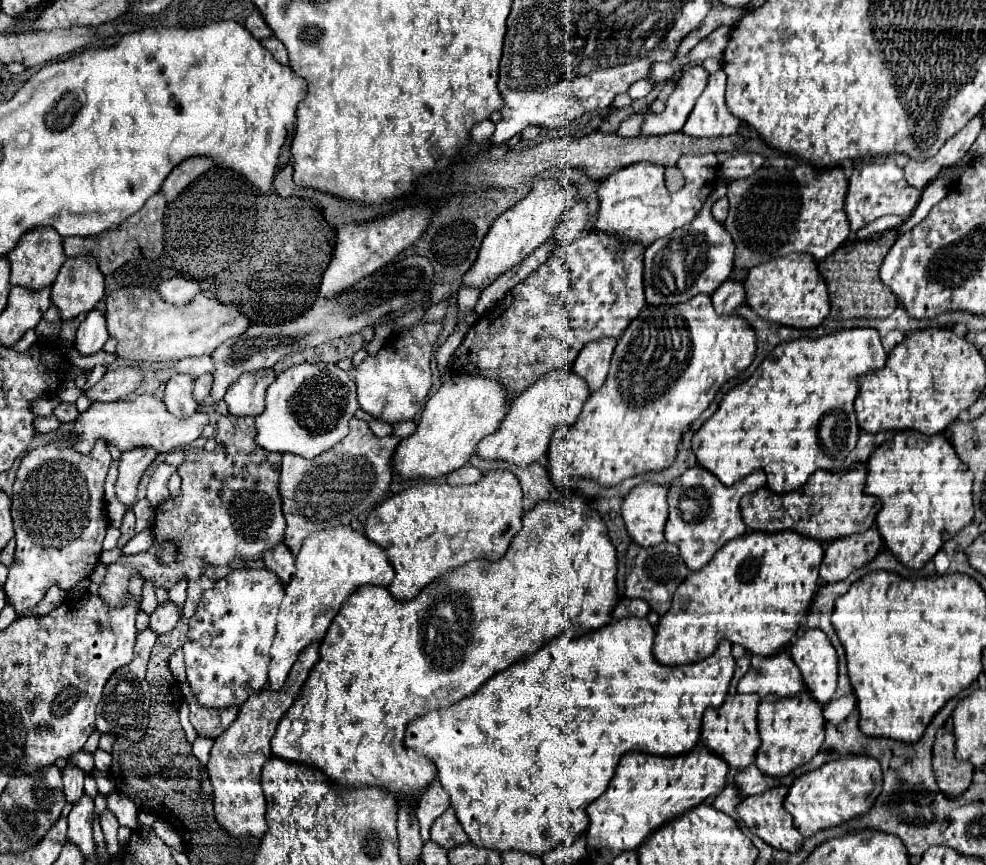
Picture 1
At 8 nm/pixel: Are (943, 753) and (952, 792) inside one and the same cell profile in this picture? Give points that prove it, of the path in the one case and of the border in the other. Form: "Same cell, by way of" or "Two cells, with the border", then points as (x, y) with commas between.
Same cell, by way of (945, 778)

